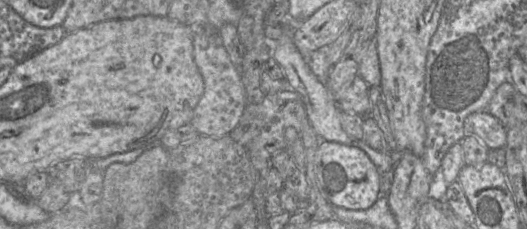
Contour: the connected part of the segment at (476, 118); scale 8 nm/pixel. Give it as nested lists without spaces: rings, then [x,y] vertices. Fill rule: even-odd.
[[[488,111],[475,112],[464,121],[466,135],[476,136],[488,149],[504,148],[507,129]]]

